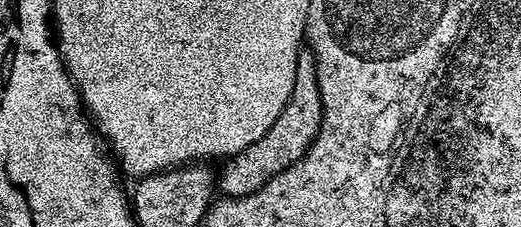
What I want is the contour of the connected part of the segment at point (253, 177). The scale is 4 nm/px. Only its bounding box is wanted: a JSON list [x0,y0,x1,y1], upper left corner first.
[217,50,323,197]

